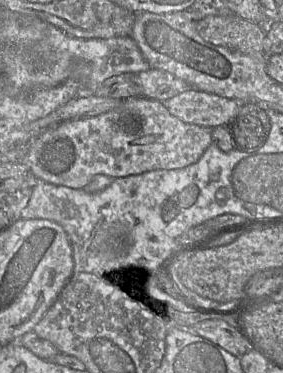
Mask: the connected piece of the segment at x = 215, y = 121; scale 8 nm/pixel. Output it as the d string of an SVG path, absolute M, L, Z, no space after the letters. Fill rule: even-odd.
M194 89L163 102L173 116L189 124L215 128L228 126L242 102Z

